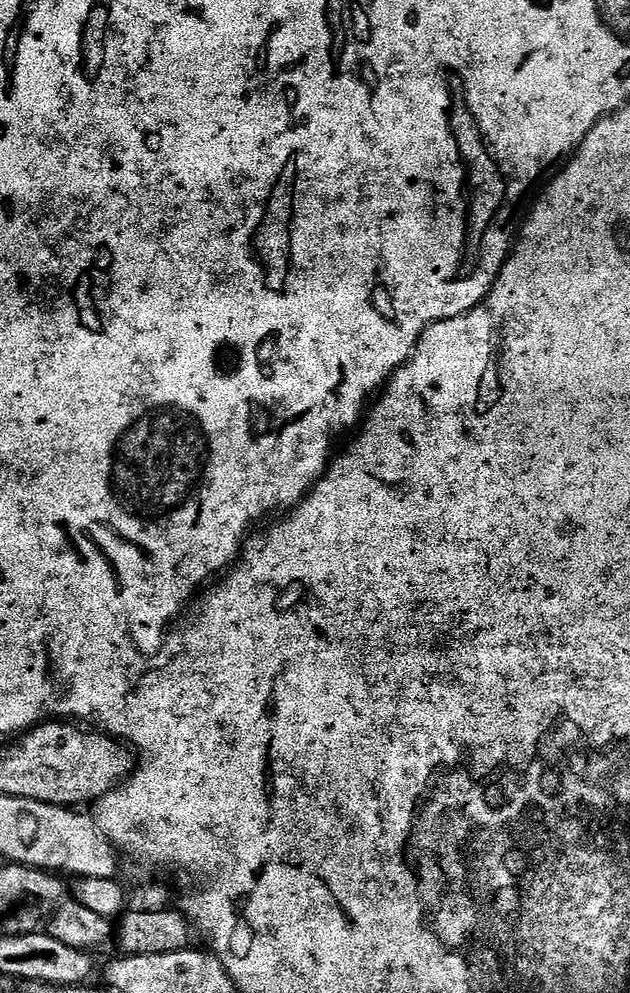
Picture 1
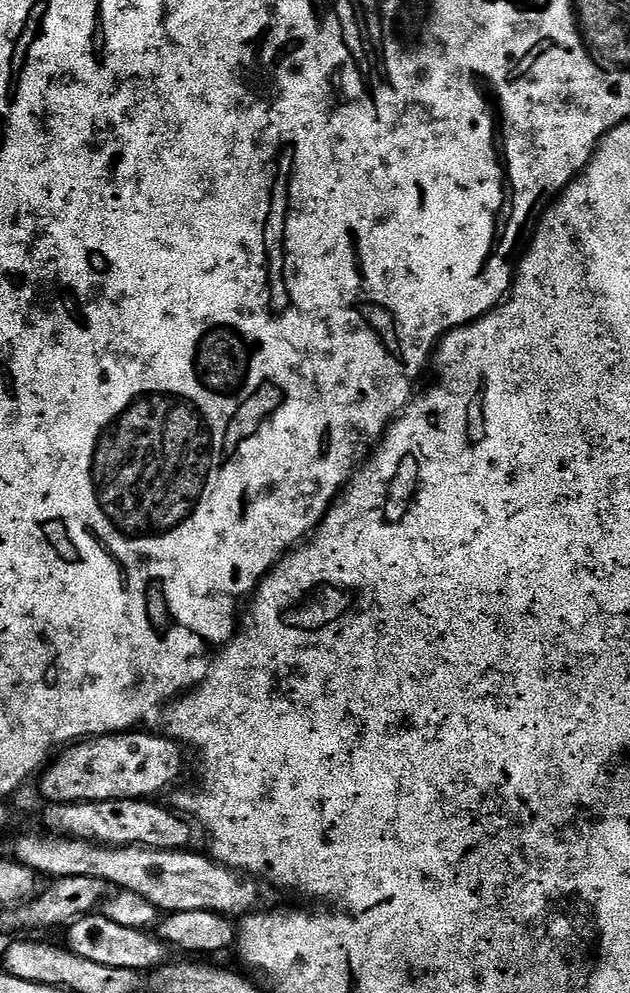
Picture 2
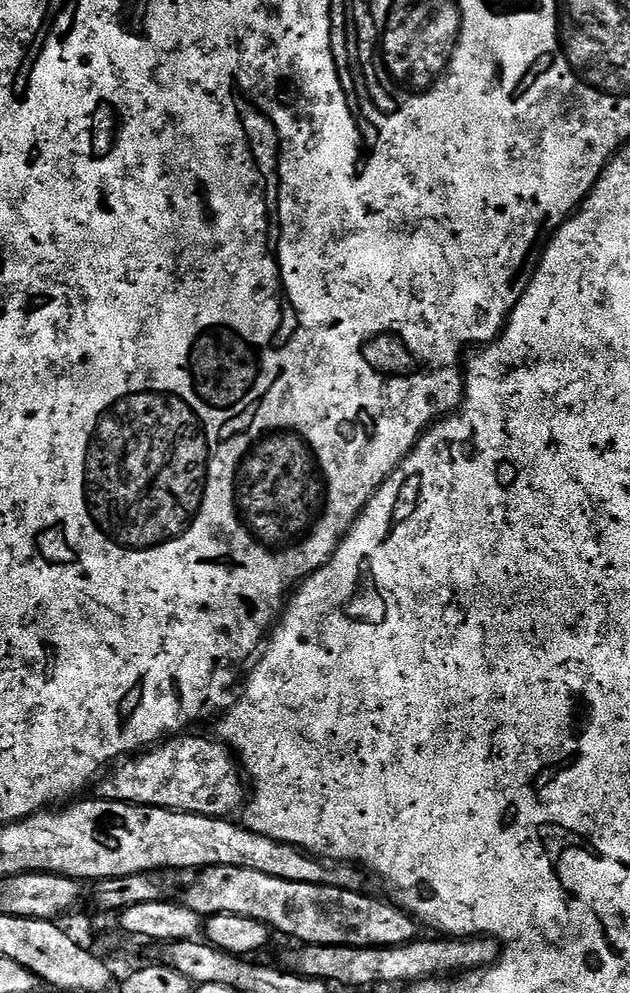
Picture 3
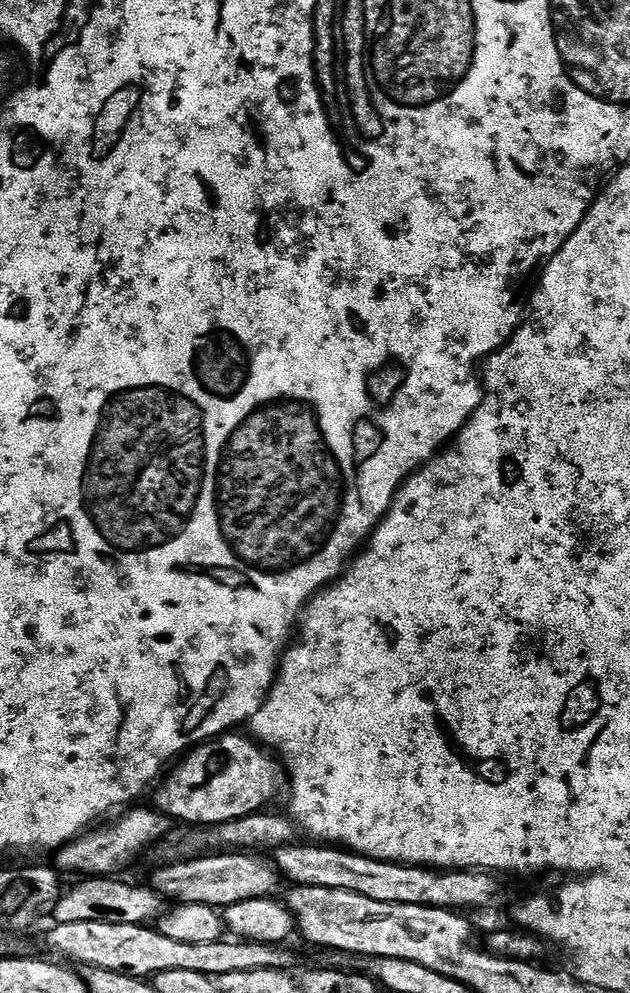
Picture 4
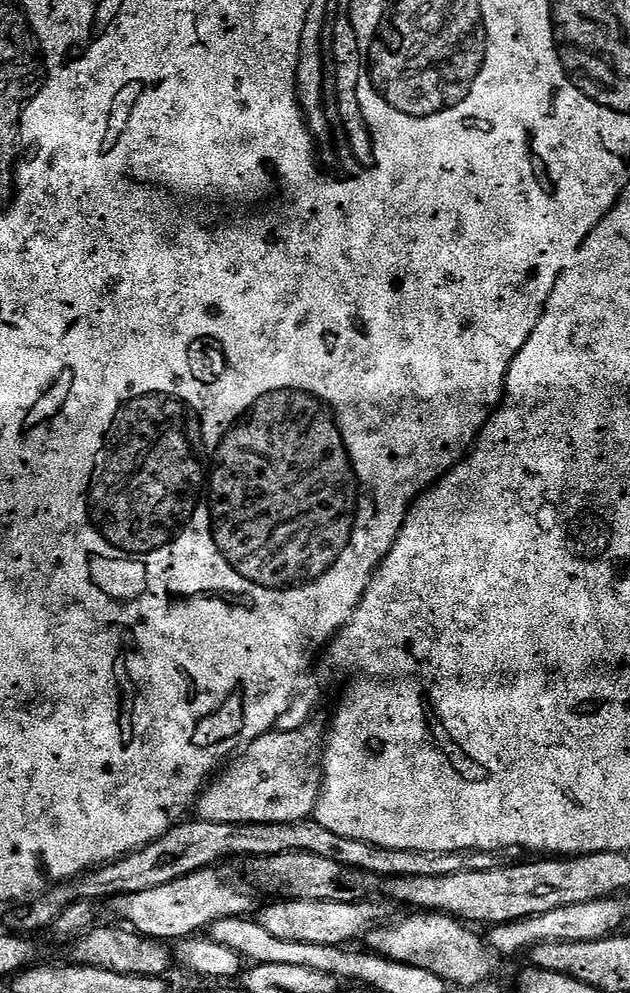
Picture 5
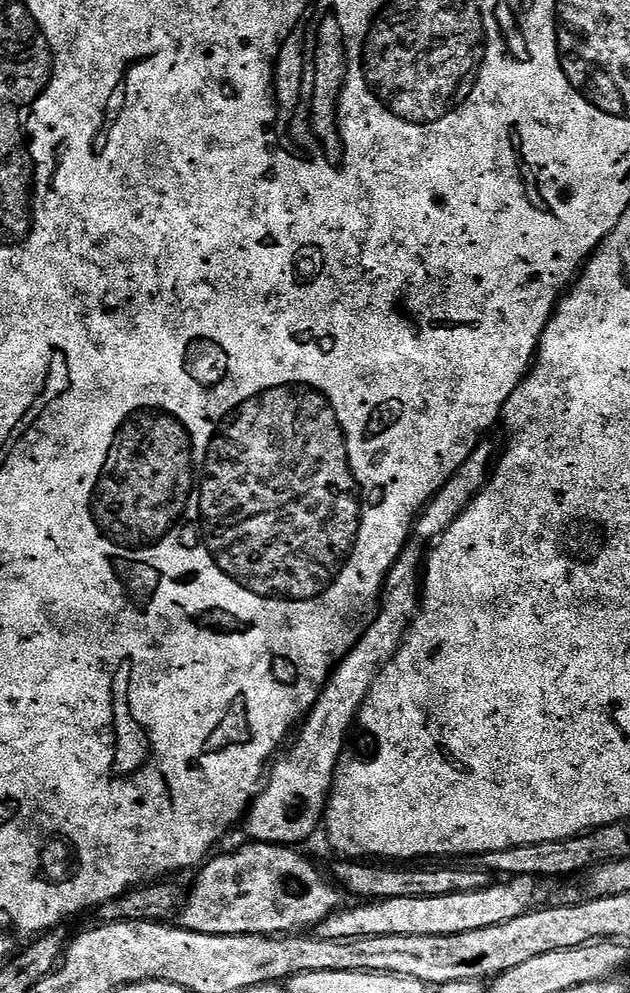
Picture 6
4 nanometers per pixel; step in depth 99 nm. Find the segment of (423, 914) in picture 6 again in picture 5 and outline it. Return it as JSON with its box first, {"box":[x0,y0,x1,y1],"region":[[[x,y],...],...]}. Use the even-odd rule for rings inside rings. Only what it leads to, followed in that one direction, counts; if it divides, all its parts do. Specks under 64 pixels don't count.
{"box":[258,899,385,946],"region":[[[281,899],[280,904],[272,904],[258,913],[258,919],[266,931],[282,942],[310,942],[314,946],[351,945],[351,940],[367,937],[373,928],[385,919],[384,908],[376,902],[362,904],[339,904],[338,902],[318,902],[317,900]]]}

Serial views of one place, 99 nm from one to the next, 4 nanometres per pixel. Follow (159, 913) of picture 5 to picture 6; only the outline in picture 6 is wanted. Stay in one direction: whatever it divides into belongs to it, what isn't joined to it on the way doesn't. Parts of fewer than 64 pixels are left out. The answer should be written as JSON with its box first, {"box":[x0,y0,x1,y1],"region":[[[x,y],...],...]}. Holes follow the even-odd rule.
{"box":[178,842,342,936],"region":[[[244,842],[237,852],[228,852],[225,856],[213,855],[195,873],[196,881],[192,884],[192,893],[187,893],[178,912],[179,927],[211,936],[271,936],[294,934],[306,930],[310,924],[319,925],[331,912],[341,907],[342,892],[327,875],[320,873],[320,868],[292,846],[283,844],[257,844]]]}

